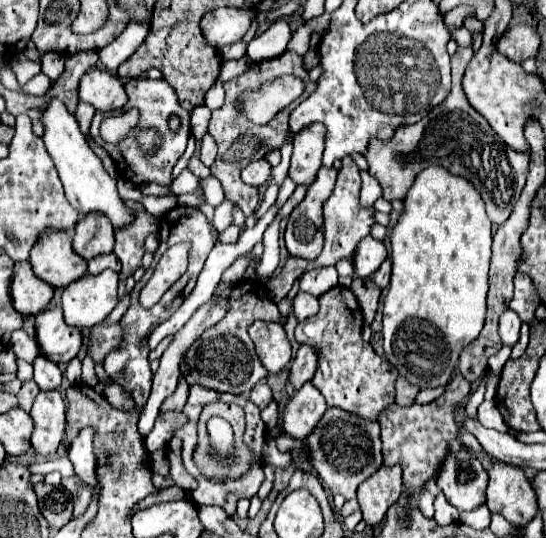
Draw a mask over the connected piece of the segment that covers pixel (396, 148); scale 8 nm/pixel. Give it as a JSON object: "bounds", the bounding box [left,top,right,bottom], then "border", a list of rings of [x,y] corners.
{"bounds":[365,47,529,225],"border":[[[459,47],[457,53],[451,57],[453,89],[447,95],[447,99],[435,109],[431,109],[431,113],[423,117],[419,123],[397,129],[393,141],[369,145],[369,153],[365,155],[365,159],[369,163],[369,175],[373,175],[381,183],[383,197],[387,201],[403,201],[415,177],[425,167],[443,167],[449,173],[467,179],[481,193],[491,223],[503,225],[509,219],[513,205],[517,203],[517,197],[525,187],[525,179],[529,173],[529,153],[517,153],[509,149],[495,135],[487,119],[481,117],[469,105],[461,87],[461,79],[471,57],[471,47]]]}

